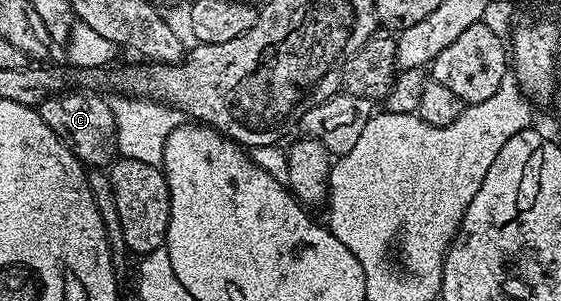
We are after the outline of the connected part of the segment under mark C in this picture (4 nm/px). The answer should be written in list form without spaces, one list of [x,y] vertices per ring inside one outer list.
[[[67,89],[50,95],[36,108],[38,116],[60,137],[60,141],[90,169],[106,169],[118,155],[118,138],[109,102],[101,94],[81,89]]]

